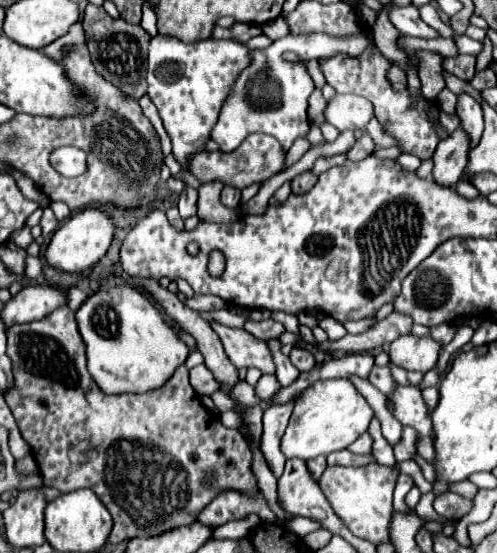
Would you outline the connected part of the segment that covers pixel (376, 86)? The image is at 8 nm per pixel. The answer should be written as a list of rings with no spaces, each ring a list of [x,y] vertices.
[[[375,46],[369,48],[367,52],[363,52],[357,60],[353,58],[333,58],[333,60],[321,60],[321,70],[325,74],[325,80],[335,88],[335,92],[339,94],[359,94],[363,98],[367,98],[369,102],[373,102],[373,110],[377,120],[389,128],[389,134],[393,138],[399,140],[399,146],[403,148],[403,152],[407,154],[415,154],[421,160],[427,160],[433,156],[433,150],[439,142],[437,134],[435,134],[435,126],[427,120],[427,106],[429,102],[423,98],[423,94],[417,94],[415,106],[409,108],[407,104],[411,104],[411,96],[409,92],[395,92],[387,80],[387,70],[389,70],[391,62],[387,58],[383,58]]]

